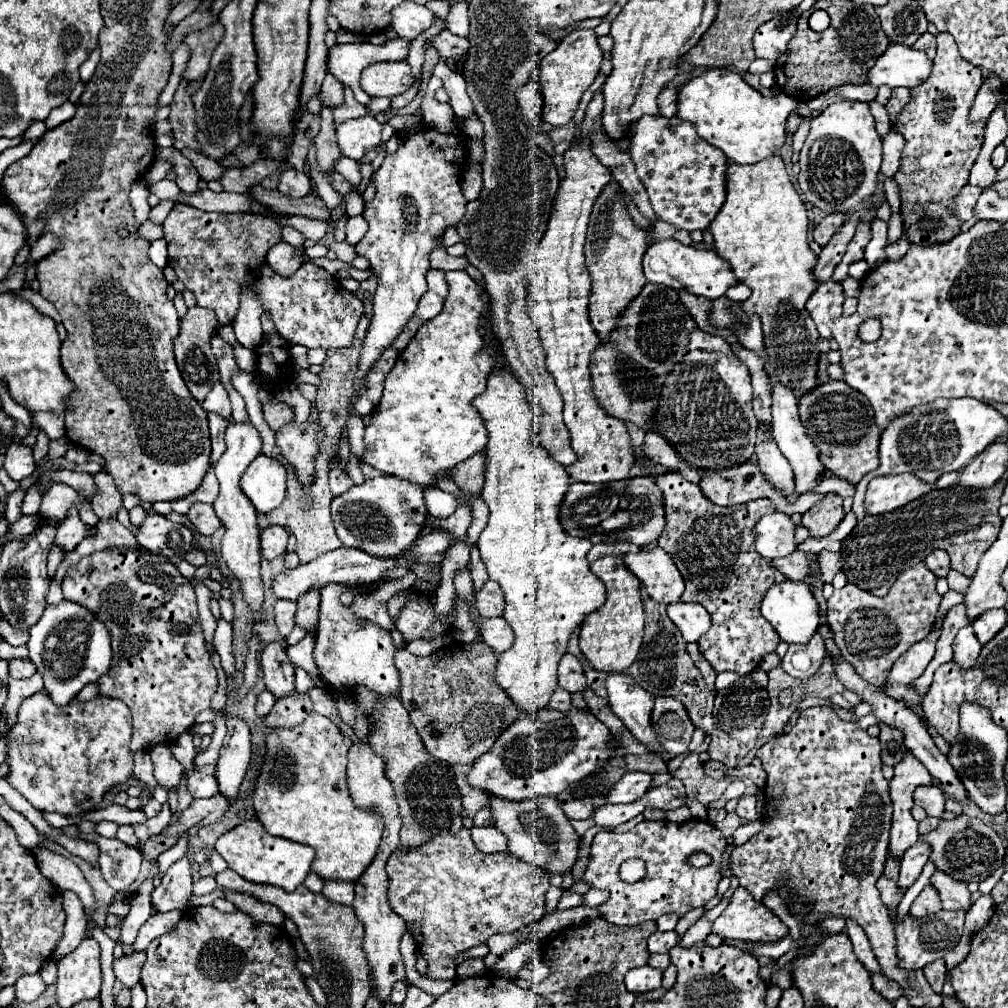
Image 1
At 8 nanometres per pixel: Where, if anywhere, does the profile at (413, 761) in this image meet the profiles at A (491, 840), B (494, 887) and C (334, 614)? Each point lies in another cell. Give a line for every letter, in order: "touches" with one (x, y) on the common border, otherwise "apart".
A: apart
B: touches (423, 843)
C: touches (373, 694)

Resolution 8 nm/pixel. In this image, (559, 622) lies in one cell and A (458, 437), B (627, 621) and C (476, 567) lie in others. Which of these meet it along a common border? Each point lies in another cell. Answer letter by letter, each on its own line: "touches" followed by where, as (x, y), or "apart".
A: touches (478, 412)
B: touches (605, 594)
C: touches (482, 561)

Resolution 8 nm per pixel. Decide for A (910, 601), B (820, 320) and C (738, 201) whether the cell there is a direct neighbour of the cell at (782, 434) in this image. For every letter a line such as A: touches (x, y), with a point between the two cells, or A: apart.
A: apart
B: apart
C: touches (785, 385)

